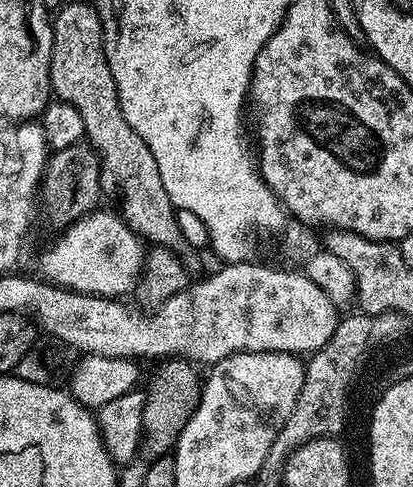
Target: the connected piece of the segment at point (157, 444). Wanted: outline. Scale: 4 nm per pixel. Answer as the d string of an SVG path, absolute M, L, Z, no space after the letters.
M169 358L167 360L161 361L159 363L160 366L156 370L156 375L152 378L152 383L149 384L149 386L146 386L146 397L144 399L144 433L142 435L142 446L143 449L146 451L149 450L149 455L152 456L164 456L169 453L175 447L176 445L176 439L179 438L180 433L182 432L182 428L184 425L188 422L188 417L193 414L193 412L196 411L196 405L200 403L200 392L202 389L202 378L201 375L196 375L197 367L193 365L193 363L182 359L182 358Z

